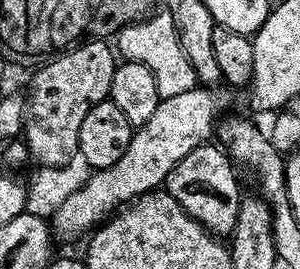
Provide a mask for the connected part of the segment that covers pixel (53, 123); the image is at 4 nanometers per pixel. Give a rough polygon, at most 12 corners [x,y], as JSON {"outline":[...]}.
{"outline":[[85,41],[41,65],[22,131],[41,167],[79,151],[118,58]]}

